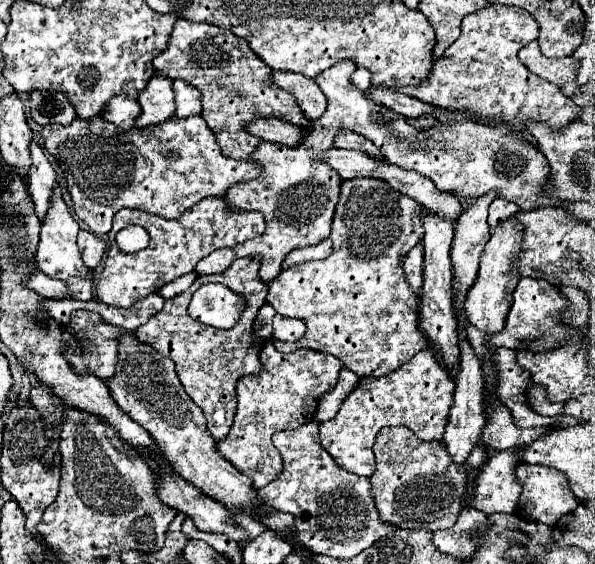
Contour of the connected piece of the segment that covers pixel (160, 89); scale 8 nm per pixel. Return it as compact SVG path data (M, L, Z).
M155 75L145 91L139 95L141 113L135 119L137 129L147 129L157 123L165 123L175 113L175 101L173 101L173 81L165 79L161 75Z

